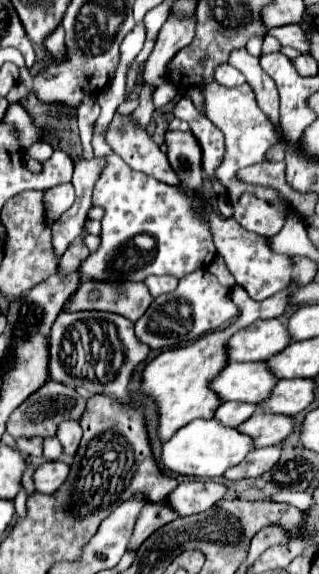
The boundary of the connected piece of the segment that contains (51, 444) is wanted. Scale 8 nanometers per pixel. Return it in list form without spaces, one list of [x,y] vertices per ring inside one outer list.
[[[56,437],[44,439],[44,457],[46,457],[48,461],[56,461],[56,459],[60,459],[60,455],[62,455],[62,445],[60,445],[60,441],[58,441]]]

